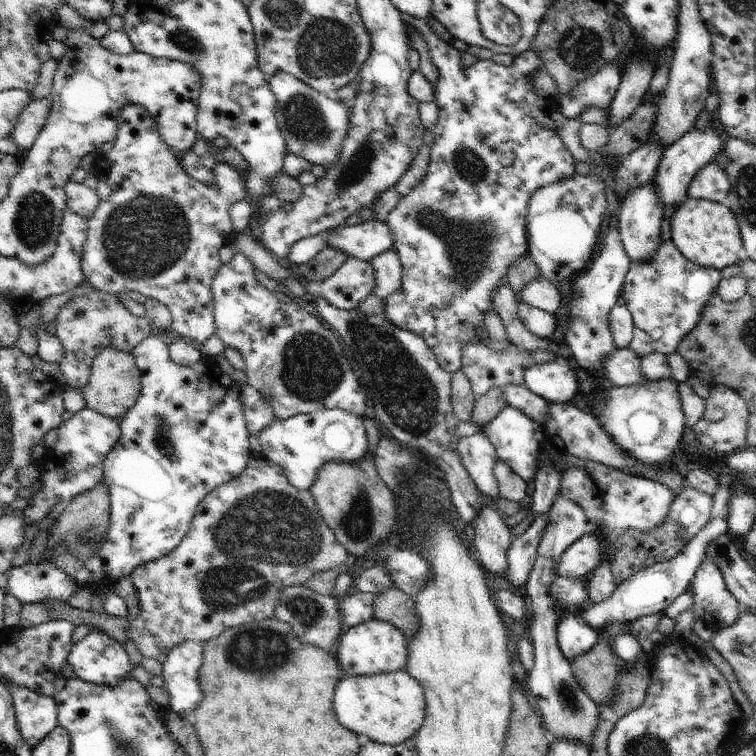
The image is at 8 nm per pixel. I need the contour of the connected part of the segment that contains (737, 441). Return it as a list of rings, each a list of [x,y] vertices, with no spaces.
[[[711,385],[709,395],[705,400],[705,411],[702,418],[693,426],[697,442],[707,451],[734,453],[747,446],[747,428],[749,410],[746,402],[736,391],[724,385]]]

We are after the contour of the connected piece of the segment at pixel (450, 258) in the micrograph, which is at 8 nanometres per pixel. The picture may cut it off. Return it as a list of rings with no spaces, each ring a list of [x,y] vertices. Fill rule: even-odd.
[[[403,13],[403,21],[405,24],[411,24],[424,35],[433,63],[439,70],[439,80],[435,83],[435,102],[439,108],[439,117],[434,130],[435,142],[431,146],[431,157],[429,158],[426,176],[407,195],[401,197],[396,208],[388,215],[385,222],[392,235],[393,249],[401,260],[402,278],[400,288],[397,288],[396,292],[384,299],[383,315],[398,328],[419,334],[427,342],[428,348],[434,353],[438,364],[446,372],[454,374],[461,370],[463,347],[480,342],[483,335],[487,334],[484,318],[486,318],[486,312],[489,310],[495,311],[493,296],[505,284],[509,268],[529,254],[526,230],[529,200],[540,187],[569,179],[576,173],[576,168],[574,167],[576,163],[572,153],[565,147],[559,131],[566,124],[568,118],[558,110],[558,104],[550,104],[546,97],[538,96],[538,93],[535,91],[534,82],[537,77],[537,70],[543,68],[543,60],[539,52],[528,49],[515,57],[514,62],[508,66],[502,66],[496,64],[492,59],[487,59],[478,61],[467,69],[462,69],[460,68],[460,60],[462,60],[461,50],[456,49],[452,44],[441,39],[439,35],[434,34],[426,19]]]

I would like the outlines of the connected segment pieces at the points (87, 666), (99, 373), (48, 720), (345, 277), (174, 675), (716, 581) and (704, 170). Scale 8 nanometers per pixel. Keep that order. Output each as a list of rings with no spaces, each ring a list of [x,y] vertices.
[[[100,627],[88,631],[80,642],[74,644],[67,663],[78,678],[98,684],[113,685],[135,673],[124,645]]]
[[[114,347],[105,348],[93,360],[88,382],[82,389],[89,409],[117,420],[123,419],[136,404],[141,391],[141,370],[136,366],[134,355]]]
[[[28,687],[15,688],[12,694],[19,731],[34,748],[58,726],[55,698],[40,695]]]
[[[348,257],[337,272],[324,282],[307,286],[307,293],[324,297],[336,308],[354,309],[374,288],[375,274],[369,261]]]
[[[188,639],[172,647],[167,654],[162,676],[166,680],[164,689],[170,695],[170,701],[165,711],[172,710],[186,717],[200,704],[202,690],[198,682],[204,645],[200,641]]]
[[[708,558],[695,570],[689,590],[694,599],[695,620],[703,620],[713,631],[732,626],[742,613],[737,598],[726,586],[722,571]]]
[[[715,160],[696,171],[687,188],[688,199],[708,199],[722,203],[728,196],[731,184],[726,169]]]

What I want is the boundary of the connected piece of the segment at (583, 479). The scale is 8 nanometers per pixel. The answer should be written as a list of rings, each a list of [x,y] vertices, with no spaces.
[[[563,454],[567,467],[561,474],[559,494],[580,505],[589,527],[601,526],[611,540],[626,529],[653,529],[665,522],[672,501],[676,498],[667,486],[625,473],[605,464]]]

